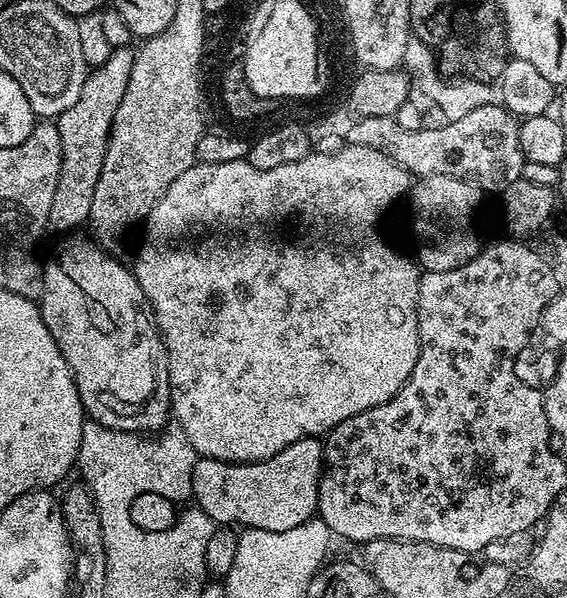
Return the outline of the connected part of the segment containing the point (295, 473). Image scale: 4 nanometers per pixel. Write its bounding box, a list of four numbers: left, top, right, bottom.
[192,436,324,530]

